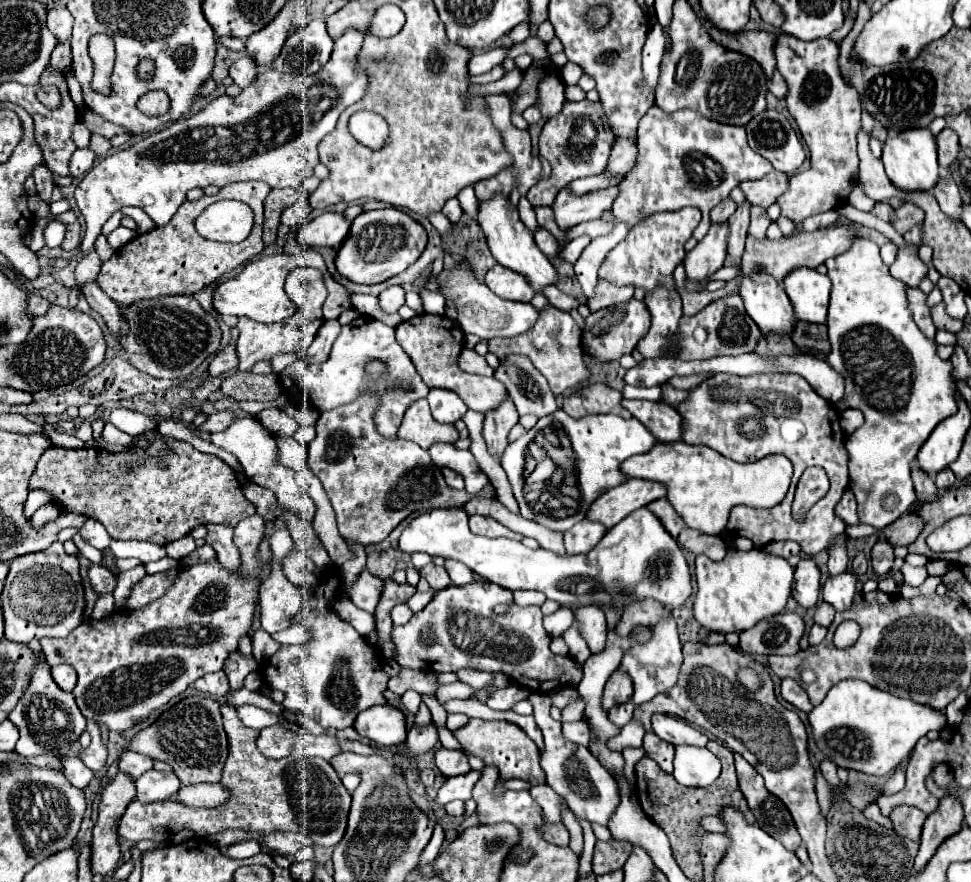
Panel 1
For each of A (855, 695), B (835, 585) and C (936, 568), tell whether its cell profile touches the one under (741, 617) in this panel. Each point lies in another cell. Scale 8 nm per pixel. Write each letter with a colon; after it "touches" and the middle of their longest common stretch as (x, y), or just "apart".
A: apart
B: apart
C: apart

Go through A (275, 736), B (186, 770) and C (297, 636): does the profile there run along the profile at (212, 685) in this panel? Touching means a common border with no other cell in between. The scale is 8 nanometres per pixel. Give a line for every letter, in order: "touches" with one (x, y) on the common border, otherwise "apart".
A: apart
B: touches (209, 695)
C: apart

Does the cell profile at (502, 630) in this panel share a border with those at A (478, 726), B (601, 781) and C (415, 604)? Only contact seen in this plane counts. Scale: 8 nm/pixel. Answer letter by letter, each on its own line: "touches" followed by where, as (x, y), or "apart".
A: apart
B: touches (540, 692)
C: touches (426, 604)

